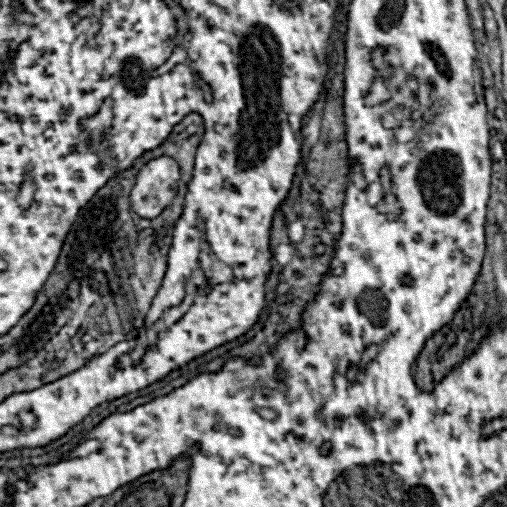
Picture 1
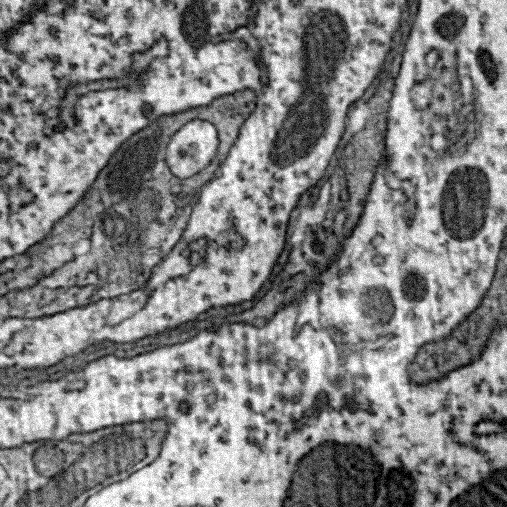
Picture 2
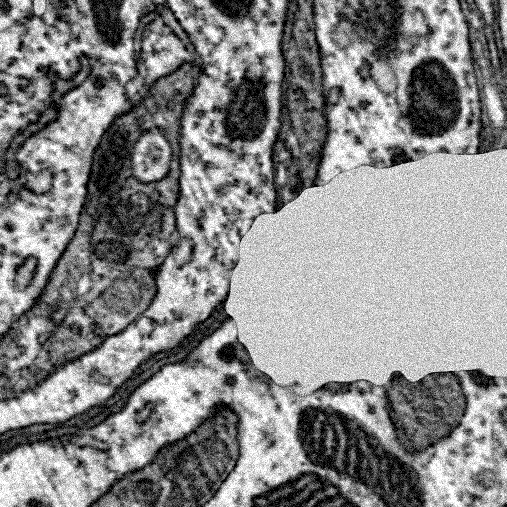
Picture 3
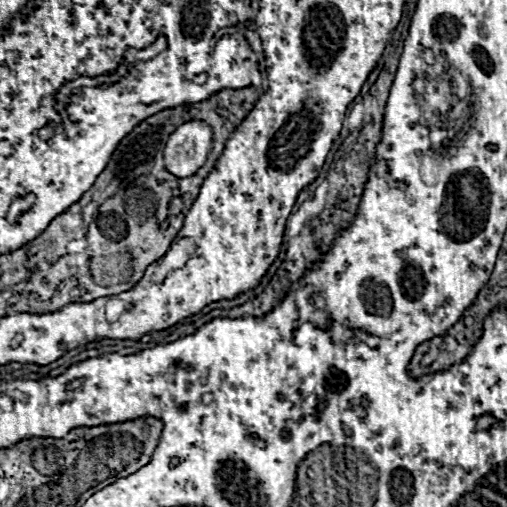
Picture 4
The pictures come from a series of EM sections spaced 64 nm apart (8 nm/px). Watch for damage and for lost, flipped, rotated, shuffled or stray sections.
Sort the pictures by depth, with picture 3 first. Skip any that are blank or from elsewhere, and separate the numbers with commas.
3, 4, 2, 1

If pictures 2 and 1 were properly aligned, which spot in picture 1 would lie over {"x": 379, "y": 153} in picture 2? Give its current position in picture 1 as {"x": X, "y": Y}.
{"x": 340, "y": 158}

